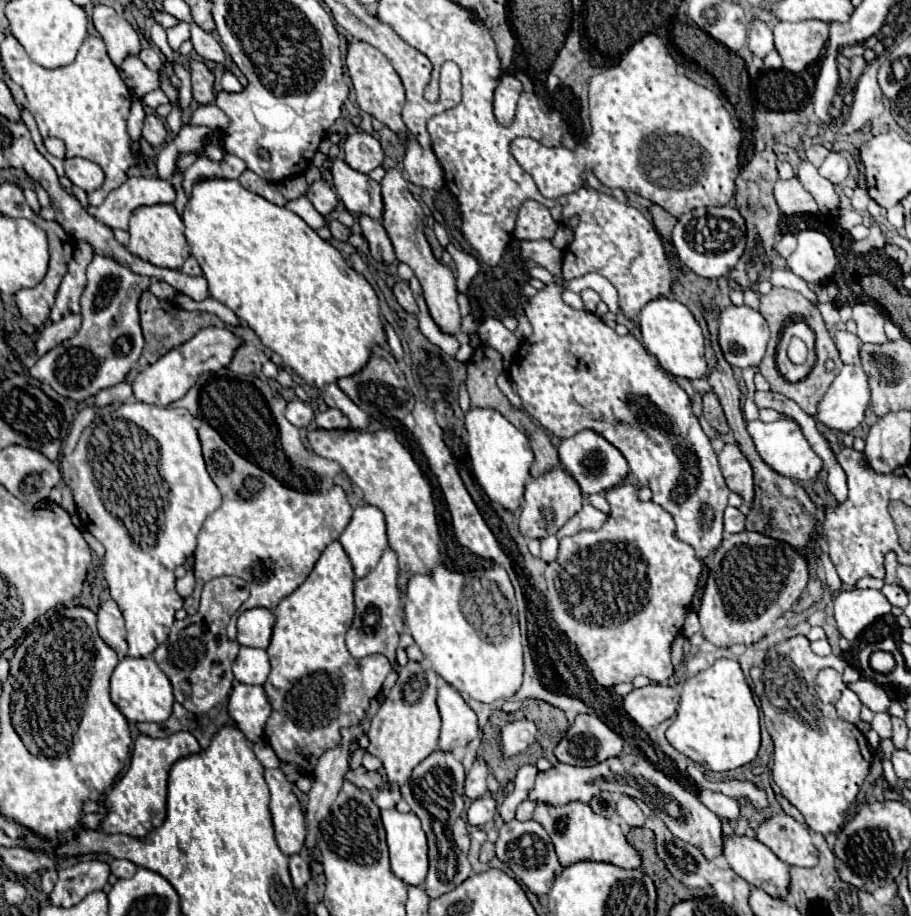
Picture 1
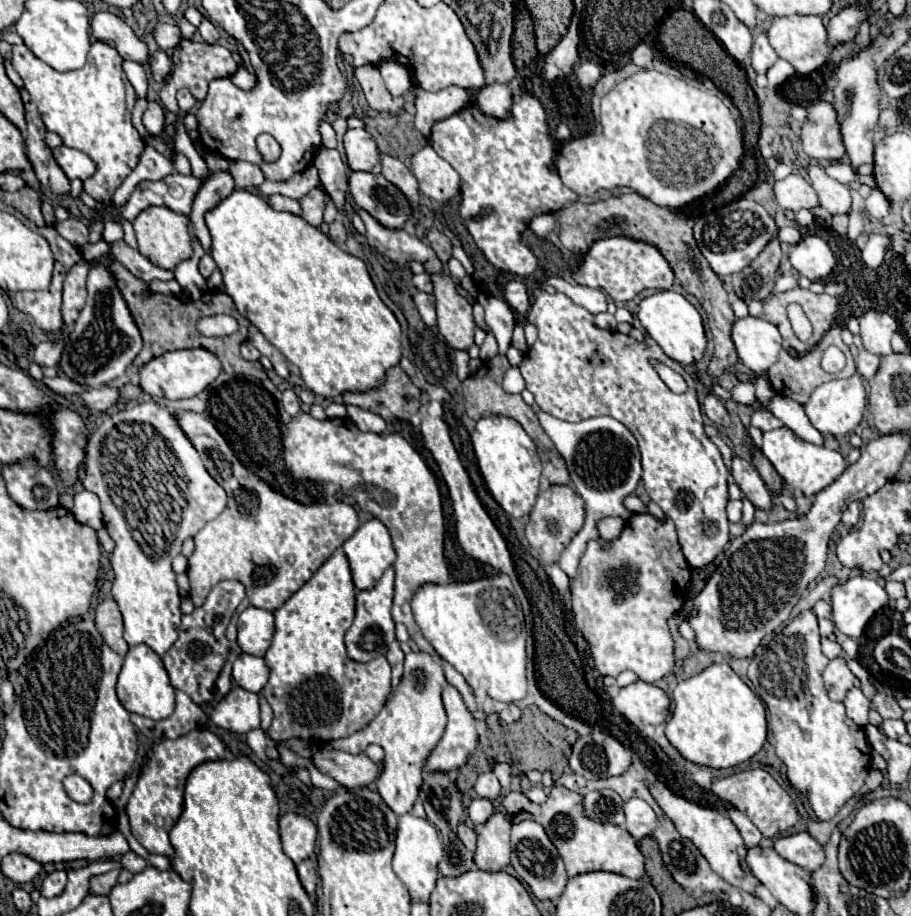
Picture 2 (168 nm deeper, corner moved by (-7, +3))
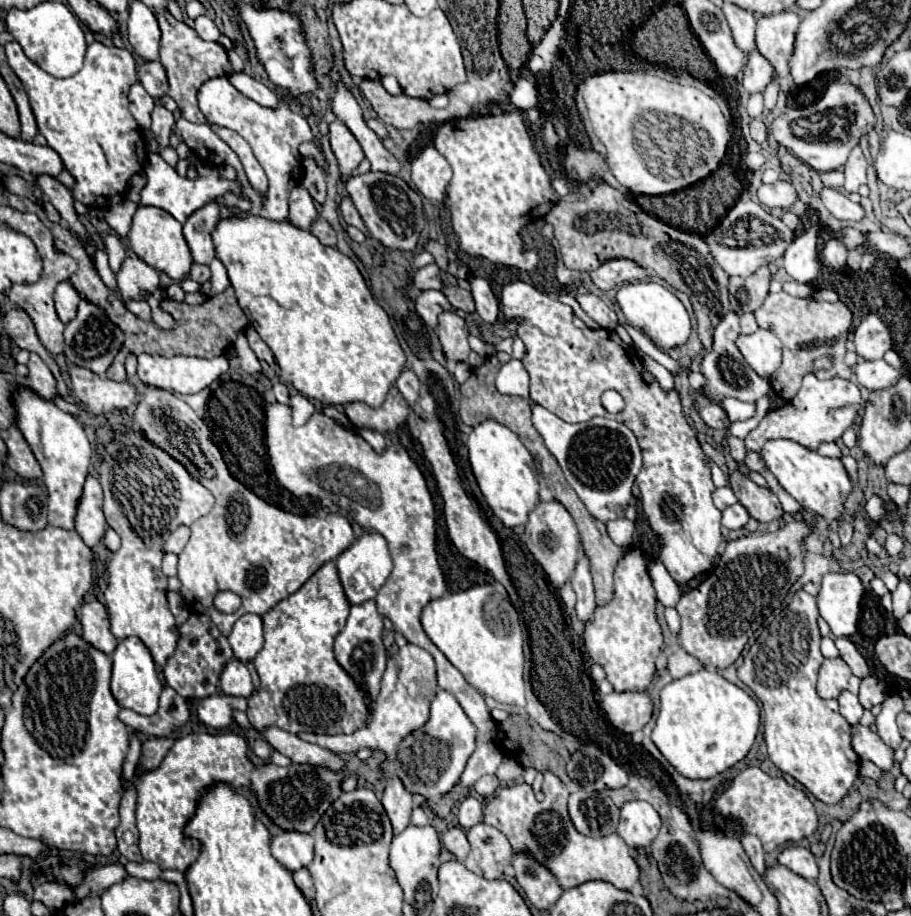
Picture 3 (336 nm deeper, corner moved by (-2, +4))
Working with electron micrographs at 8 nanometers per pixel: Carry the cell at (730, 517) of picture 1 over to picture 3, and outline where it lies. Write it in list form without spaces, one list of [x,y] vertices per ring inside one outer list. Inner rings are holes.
[[[720,487],[720,489],[714,489],[712,499],[714,499],[714,505],[716,505],[720,511],[724,511],[726,507],[730,507],[732,503],[736,503],[736,501],[738,501],[738,499],[736,499],[736,495],[732,493],[732,489],[730,489],[730,487]]]

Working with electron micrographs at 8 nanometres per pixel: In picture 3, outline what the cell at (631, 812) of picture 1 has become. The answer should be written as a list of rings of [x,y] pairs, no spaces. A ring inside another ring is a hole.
[[[628,801],[620,813],[618,835],[628,847],[650,847],[660,831],[662,819],[658,811],[646,801]]]

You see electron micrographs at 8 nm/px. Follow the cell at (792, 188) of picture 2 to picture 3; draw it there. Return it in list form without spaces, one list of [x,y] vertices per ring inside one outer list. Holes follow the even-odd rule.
[[[776,181],[772,185],[760,185],[758,189],[758,201],[768,207],[780,207],[780,209],[790,209],[792,203],[798,199],[798,193],[792,183],[788,181]]]

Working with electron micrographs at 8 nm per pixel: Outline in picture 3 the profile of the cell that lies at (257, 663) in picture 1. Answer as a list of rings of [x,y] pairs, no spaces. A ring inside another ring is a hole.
[[[232,659],[226,663],[222,675],[220,675],[220,689],[224,695],[230,697],[250,697],[254,693],[252,675],[246,669],[246,665],[238,659]]]

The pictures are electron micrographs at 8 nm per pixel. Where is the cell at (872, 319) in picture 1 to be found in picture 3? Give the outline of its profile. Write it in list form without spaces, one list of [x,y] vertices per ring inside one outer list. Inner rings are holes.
[[[868,315],[854,331],[856,353],[866,361],[882,359],[892,347],[892,337],[878,315]]]

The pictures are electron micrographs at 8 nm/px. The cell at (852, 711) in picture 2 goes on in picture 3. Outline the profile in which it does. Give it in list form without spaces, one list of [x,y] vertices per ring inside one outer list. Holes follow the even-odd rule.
[[[842,691],[840,697],[838,697],[838,703],[840,703],[840,715],[850,723],[850,725],[856,725],[864,713],[860,701],[856,695],[852,695],[850,691]]]

